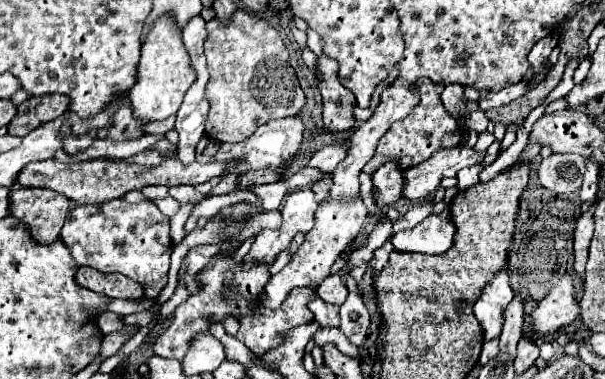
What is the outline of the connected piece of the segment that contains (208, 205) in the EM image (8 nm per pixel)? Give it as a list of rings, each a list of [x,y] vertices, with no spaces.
[[[237,190],[229,194],[205,198],[191,212],[185,226],[186,236],[194,230],[200,217],[209,219],[221,208],[241,201],[260,206],[260,200],[248,190]]]

